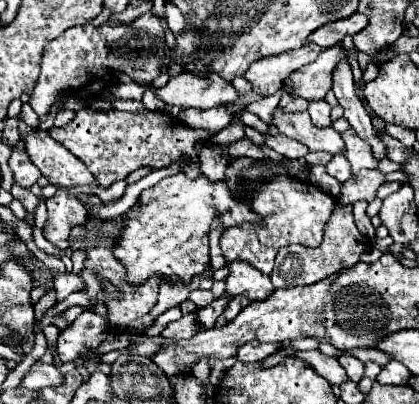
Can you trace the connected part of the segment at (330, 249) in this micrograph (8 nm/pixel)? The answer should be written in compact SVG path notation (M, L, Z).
M352 205L348 207L336 207L324 233L324 241L320 247L302 247L302 245L288 245L282 247L276 255L274 271L270 273L272 283L276 289L292 287L292 285L312 285L316 281L322 281L334 273L340 273L346 267L352 267L358 263L360 255L364 253L366 237L358 231L352 215Z

